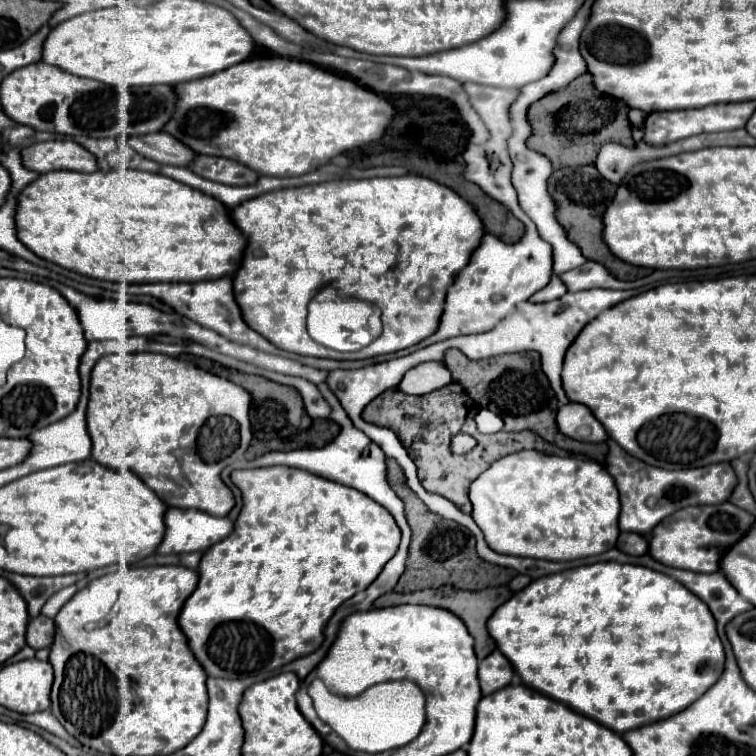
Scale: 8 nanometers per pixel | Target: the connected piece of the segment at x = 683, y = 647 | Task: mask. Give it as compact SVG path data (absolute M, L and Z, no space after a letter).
M597 562L597 564L579 566L579 568L571 568L571 570L565 570L565 572L557 572L557 574L537 578L529 586L525 586L523 590L515 592L507 602L503 602L493 612L493 616L489 618L487 628L489 628L489 634L493 636L493 640L497 642L497 648L509 660L499 650L495 650L485 660L479 662L479 682L481 682L481 690L483 690L485 696L493 694L495 690L501 690L503 686L507 686L513 680L515 672L517 672L521 676L523 684L527 684L529 688L533 688L537 692L543 692L545 696L549 696L557 702L567 704L575 712L581 712L583 716L589 716L591 720L597 720L599 724L611 728L617 734L623 734L623 732L633 730L633 728L641 728L645 724L651 724L651 722L657 722L661 718L669 718L671 714L681 712L683 708L687 708L691 702L695 702L705 690L709 690L719 680L719 676L723 672L723 664L725 664L723 644L719 640L719 634L717 634L717 628L715 628L715 618L709 612L707 604L703 600L697 600L697 596L693 596L693 592L689 592L681 582L675 582L671 576L665 576L663 572L655 572L651 568L633 566L633 564Z

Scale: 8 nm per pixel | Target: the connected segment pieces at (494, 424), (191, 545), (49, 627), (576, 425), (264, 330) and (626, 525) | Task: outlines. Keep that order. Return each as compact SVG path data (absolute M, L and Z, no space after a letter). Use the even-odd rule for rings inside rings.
M481 408L475 415L474 420L478 430L485 434L499 432L504 427L504 422L502 426L502 419L489 408Z
M169 508L165 512L165 526L165 538L157 548L159 554L205 552L233 532L233 522L227 516L219 518L191 508Z
M37 616L29 620L27 626L27 644L35 650L41 648L49 648L53 644L53 636L55 636L55 622L47 616Z
M567 402L565 406L559 408L557 424L565 436L581 440L581 442L607 440L607 432L601 426L601 422L597 422L597 418L587 406L577 404L577 402Z
M405 174L395 178L367 178L367 180L331 180L301 188L285 188L261 194L233 210L235 224L247 234L247 248L241 268L233 276L235 300L249 322L269 342L281 350L335 358L335 360L363 360L379 354L405 350L419 344L439 328L445 294L455 280L455 274L465 268L471 252L477 250L485 226L475 208L465 202L451 188L437 184L431 178ZM333 284L341 296L375 304L383 312L383 334L359 352L335 352L319 346L305 330L307 302L325 286ZM429 286L431 298L419 300L419 288Z
M613 438L607 440L609 452L605 458L607 472L615 478L617 490L621 494L621 516L619 528L623 532L637 532L649 536L651 530L673 512L687 506L703 506L703 504L721 504L727 502L737 486L737 476L729 462L725 464L709 464L705 468L685 468L685 470L665 470L653 468L643 460L635 460L635 456L627 454ZM647 498L657 498L657 506L649 508Z

